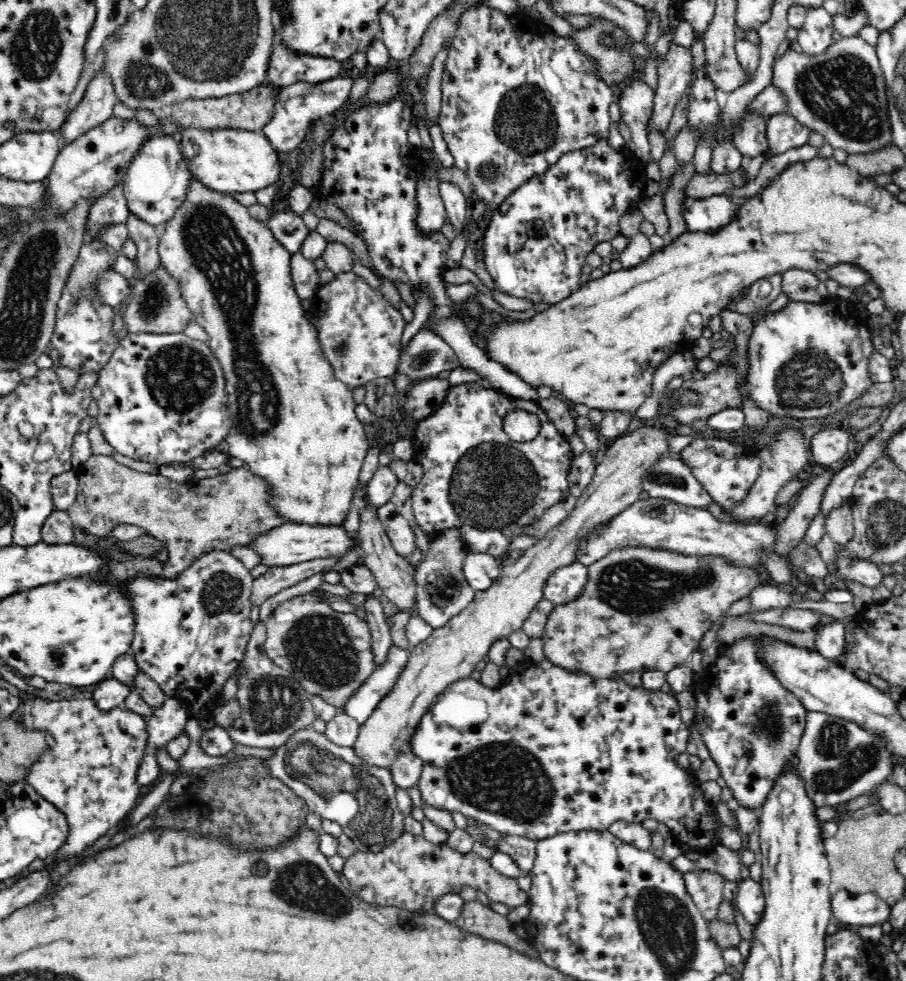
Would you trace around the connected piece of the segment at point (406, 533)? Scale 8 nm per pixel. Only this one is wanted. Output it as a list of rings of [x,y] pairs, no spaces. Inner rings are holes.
[[[390,501],[379,508],[378,514],[384,522],[387,536],[394,548],[402,556],[409,558],[414,549],[416,536],[406,518],[398,513],[396,506]]]

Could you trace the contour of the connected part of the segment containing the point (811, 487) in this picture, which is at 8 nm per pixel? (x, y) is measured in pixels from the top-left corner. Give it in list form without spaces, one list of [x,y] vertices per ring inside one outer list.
[[[830,470],[814,479],[805,489],[797,495],[796,504],[792,512],[784,518],[782,524],[775,524],[778,533],[779,554],[792,549],[805,538],[812,516],[818,513],[820,502],[834,472]]]

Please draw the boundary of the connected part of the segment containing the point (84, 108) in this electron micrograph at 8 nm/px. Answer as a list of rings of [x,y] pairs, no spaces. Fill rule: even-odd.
[[[107,68],[91,79],[79,105],[70,113],[64,126],[67,140],[76,140],[79,136],[102,126],[114,117],[112,109],[120,100],[116,92],[115,80]]]

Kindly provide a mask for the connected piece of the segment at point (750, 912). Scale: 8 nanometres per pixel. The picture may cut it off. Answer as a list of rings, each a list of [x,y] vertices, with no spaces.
[[[751,878],[739,880],[737,883],[738,896],[735,902],[737,909],[744,916],[746,922],[756,928],[761,921],[765,907],[765,894],[761,883]]]

